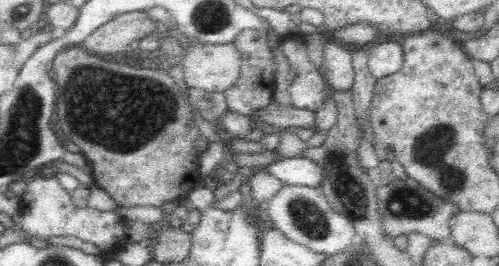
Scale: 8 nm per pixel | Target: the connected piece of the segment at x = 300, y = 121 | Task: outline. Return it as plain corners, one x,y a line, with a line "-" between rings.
271,100
267,106
255,110
249,118
255,123
271,125
276,131
290,127
315,129
315,113
313,111
297,108
293,104
281,106
275,100

